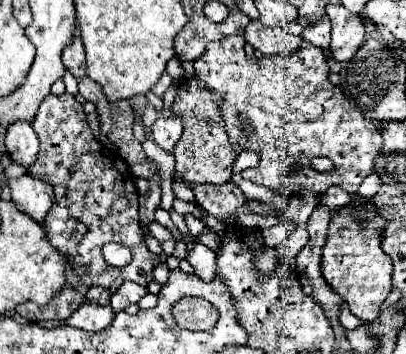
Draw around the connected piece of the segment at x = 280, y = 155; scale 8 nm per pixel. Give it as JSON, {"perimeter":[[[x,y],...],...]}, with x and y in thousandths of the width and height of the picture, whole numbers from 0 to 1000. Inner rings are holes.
{"perimeter":[[[562,102],[542,119],[522,119],[478,175],[478,192],[483,220],[552,271],[547,316],[562,345],[557,367],[567,390],[606,424],[640,435],[635,469],[591,489],[606,508],[665,537],[700,537],[695,554],[714,559],[744,554],[744,542],[798,548],[813,525],[842,525],[857,548],[872,548],[887,514],[916,492],[941,384],[926,350],[901,333],[882,299],[862,294],[842,254],[808,226],[808,169],[793,136],[749,113],[739,141],[714,153],[714,164],[606,164],[596,102]],[[581,322],[611,333],[621,356],[616,373],[626,367],[616,384],[601,384],[601,362],[581,345]],[[778,441],[813,446],[823,480],[768,480],[764,452]]]}

